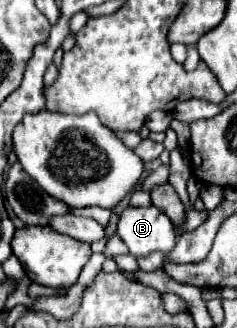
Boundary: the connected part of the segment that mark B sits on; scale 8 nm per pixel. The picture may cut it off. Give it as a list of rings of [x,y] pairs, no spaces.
[[[128,206],[122,210],[118,216],[118,236],[132,256],[146,256],[154,250],[168,254],[176,244],[172,222],[168,222],[168,216],[156,210],[156,206]]]

